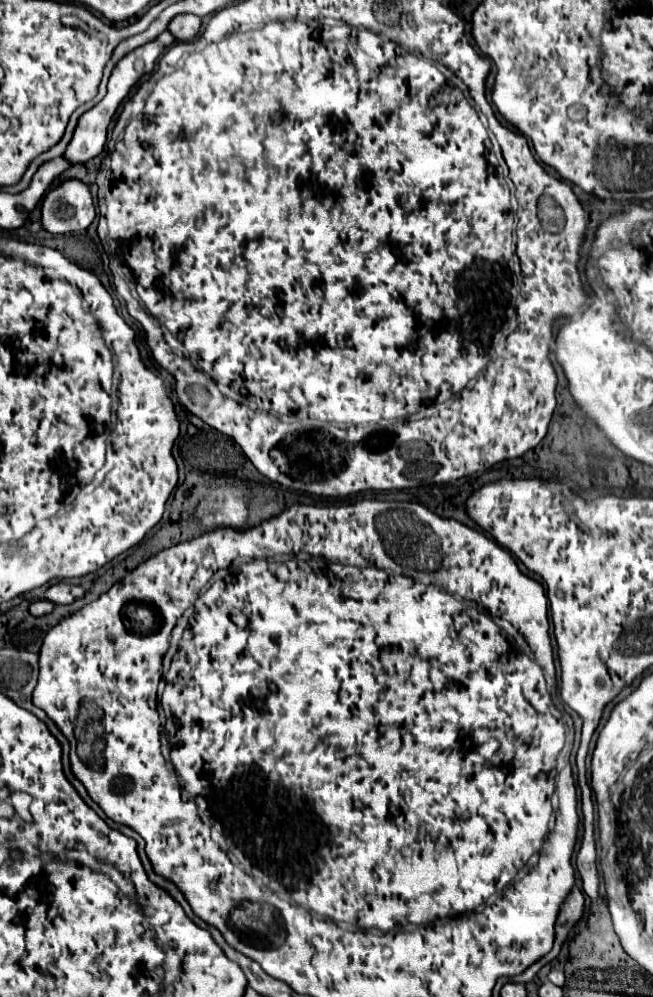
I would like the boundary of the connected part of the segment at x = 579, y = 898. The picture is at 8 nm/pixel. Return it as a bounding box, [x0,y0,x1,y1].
[551,886,583,958]

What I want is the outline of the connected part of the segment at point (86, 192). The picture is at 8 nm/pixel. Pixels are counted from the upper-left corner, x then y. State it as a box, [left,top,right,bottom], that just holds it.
[41,180,95,234]

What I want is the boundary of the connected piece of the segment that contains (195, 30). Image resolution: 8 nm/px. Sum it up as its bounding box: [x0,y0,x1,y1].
[167,14,201,42]

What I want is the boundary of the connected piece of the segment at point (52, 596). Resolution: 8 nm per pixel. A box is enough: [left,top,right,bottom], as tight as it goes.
[43,582,83,604]

